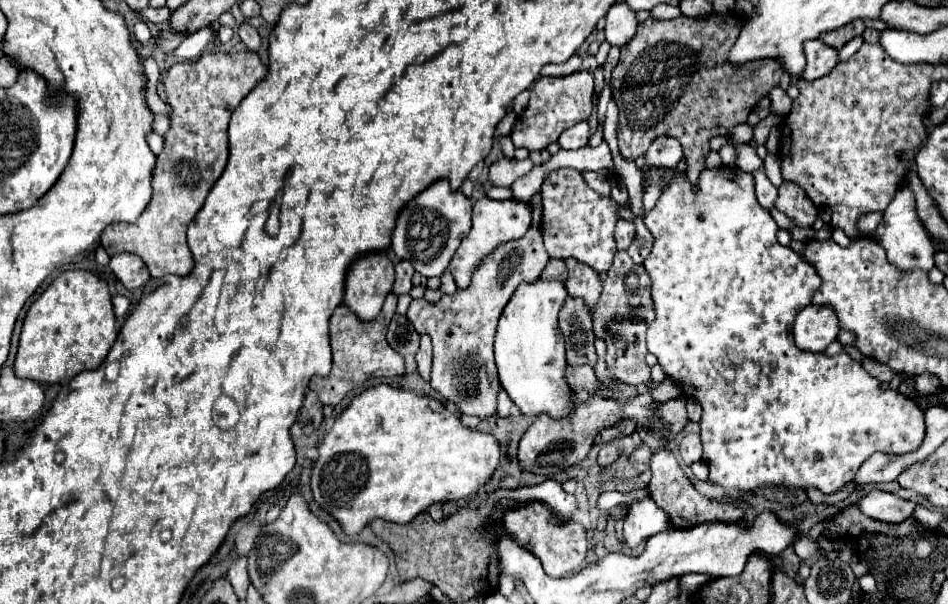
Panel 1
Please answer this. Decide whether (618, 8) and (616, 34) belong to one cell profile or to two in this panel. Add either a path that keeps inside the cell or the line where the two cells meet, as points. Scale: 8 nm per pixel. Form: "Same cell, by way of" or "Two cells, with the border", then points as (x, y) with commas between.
Same cell, by way of (623, 21)

